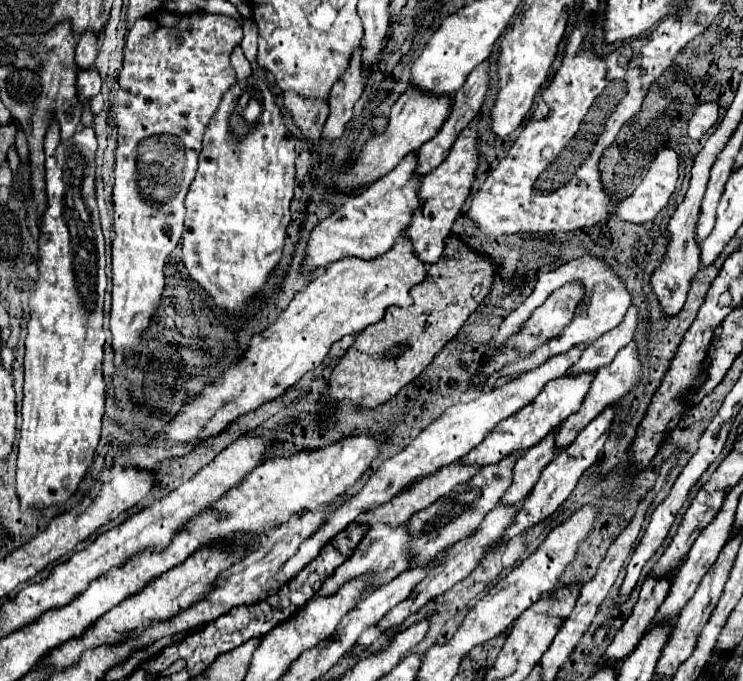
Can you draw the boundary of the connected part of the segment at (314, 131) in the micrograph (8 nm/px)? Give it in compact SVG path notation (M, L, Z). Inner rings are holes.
M291 89L283 93L283 101L285 107L291 111L293 121L301 127L301 133L309 139L319 139L329 117L329 103L325 99L301 97Z

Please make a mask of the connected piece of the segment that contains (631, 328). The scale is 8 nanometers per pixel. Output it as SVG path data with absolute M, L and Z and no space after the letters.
M631 307L625 319L615 329L601 335L593 345L589 345L583 351L581 359L567 371L567 375L575 377L579 373L593 373L599 367L609 365L615 359L615 355L619 353L619 349L623 349L633 339L635 329L637 329L637 309Z

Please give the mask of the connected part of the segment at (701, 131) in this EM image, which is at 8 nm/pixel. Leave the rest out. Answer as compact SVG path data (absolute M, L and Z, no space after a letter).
M713 101L703 103L703 105L699 105L695 109L693 117L689 119L689 129L687 129L687 133L689 133L691 139L699 141L717 123L717 117L719 117L717 109L719 109L719 105L713 103Z

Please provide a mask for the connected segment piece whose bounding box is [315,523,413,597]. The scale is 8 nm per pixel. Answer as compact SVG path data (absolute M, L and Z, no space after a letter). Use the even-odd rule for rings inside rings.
M405 523L399 525L399 527L389 527L389 525L373 525L365 537L359 541L359 545L355 547L353 555L335 569L335 573L321 585L321 589L317 591L315 597L329 597L329 593L337 593L341 589L341 585L345 585L347 581L353 581L361 575L367 575L369 577L369 589L377 589L389 581L393 581L399 573L403 573L407 569L407 563L409 563L409 545L413 543L413 537L409 537L409 531L405 529Z

